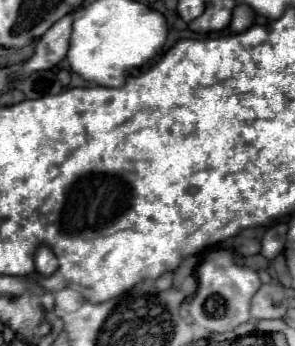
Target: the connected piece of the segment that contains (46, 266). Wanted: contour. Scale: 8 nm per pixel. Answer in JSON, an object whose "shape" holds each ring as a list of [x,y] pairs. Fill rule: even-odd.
{"shape":[[[42,245],[36,251],[34,263],[36,263],[36,271],[38,273],[54,273],[58,269],[58,259],[56,259],[56,255],[46,245]]]}

